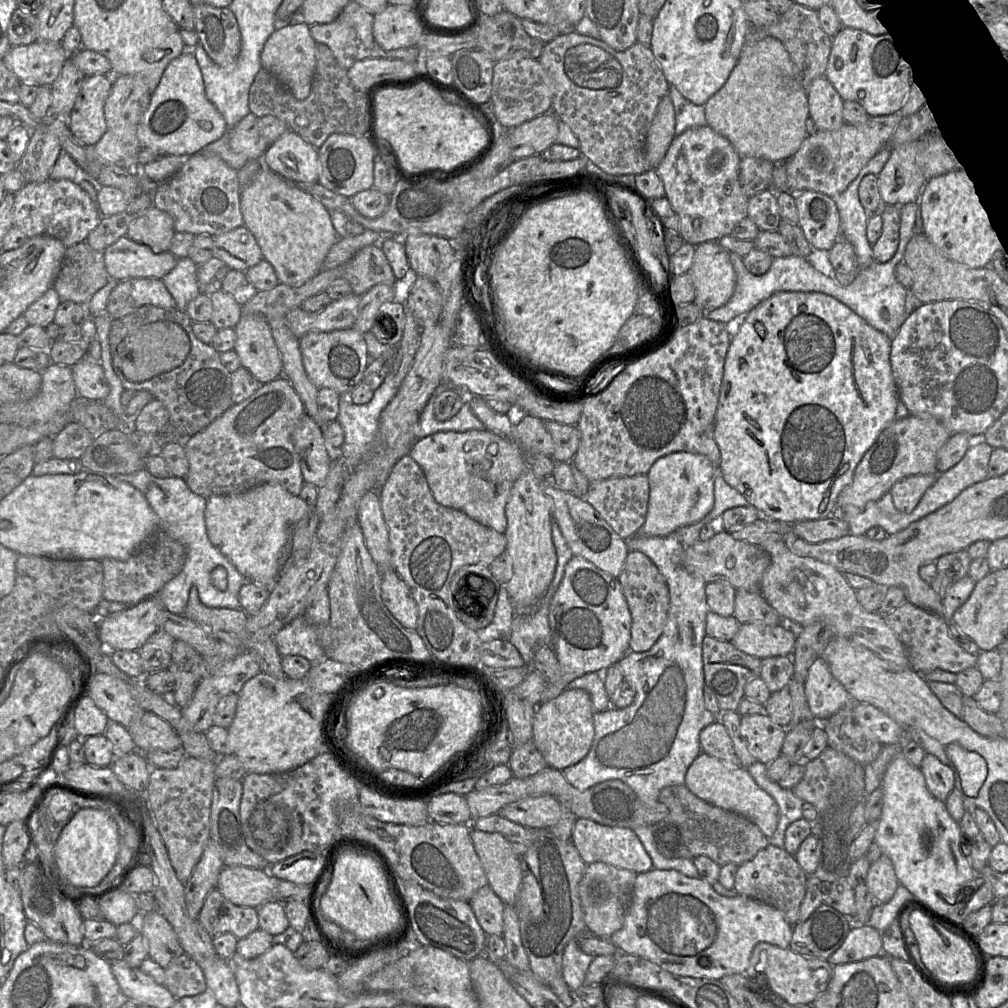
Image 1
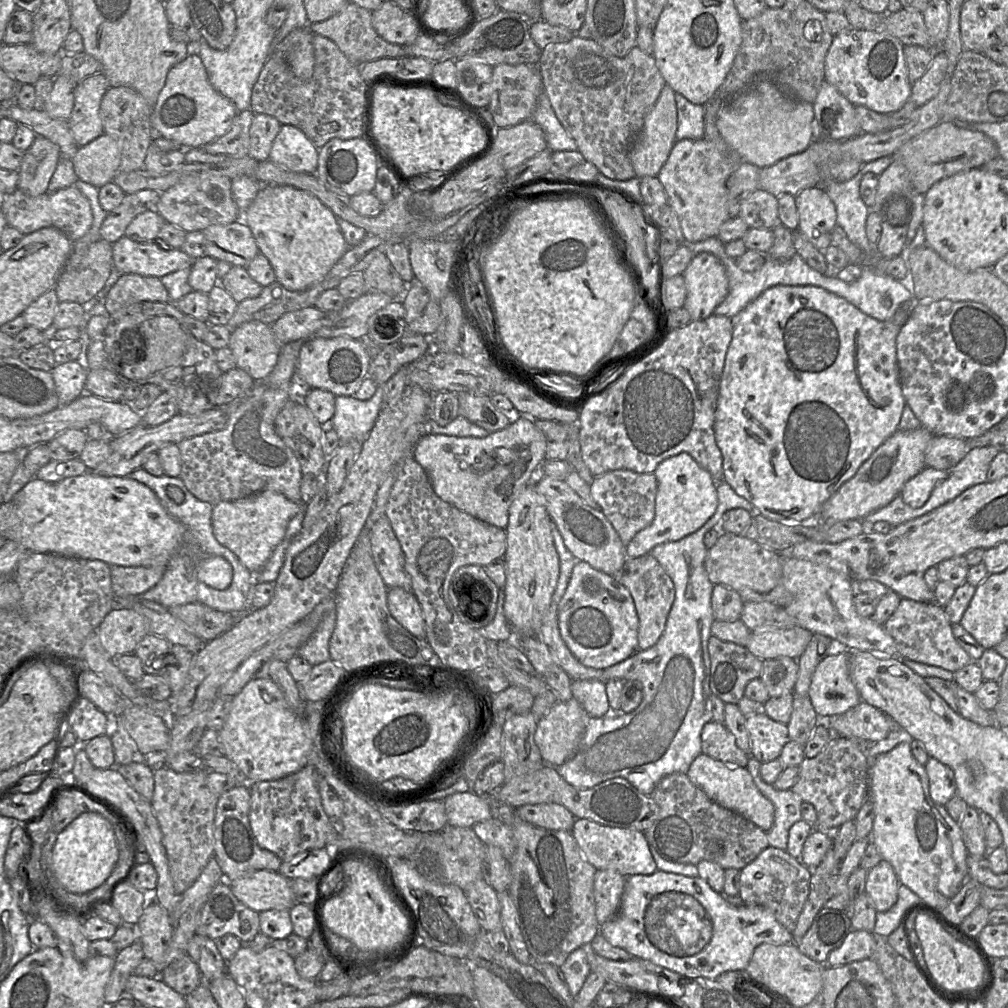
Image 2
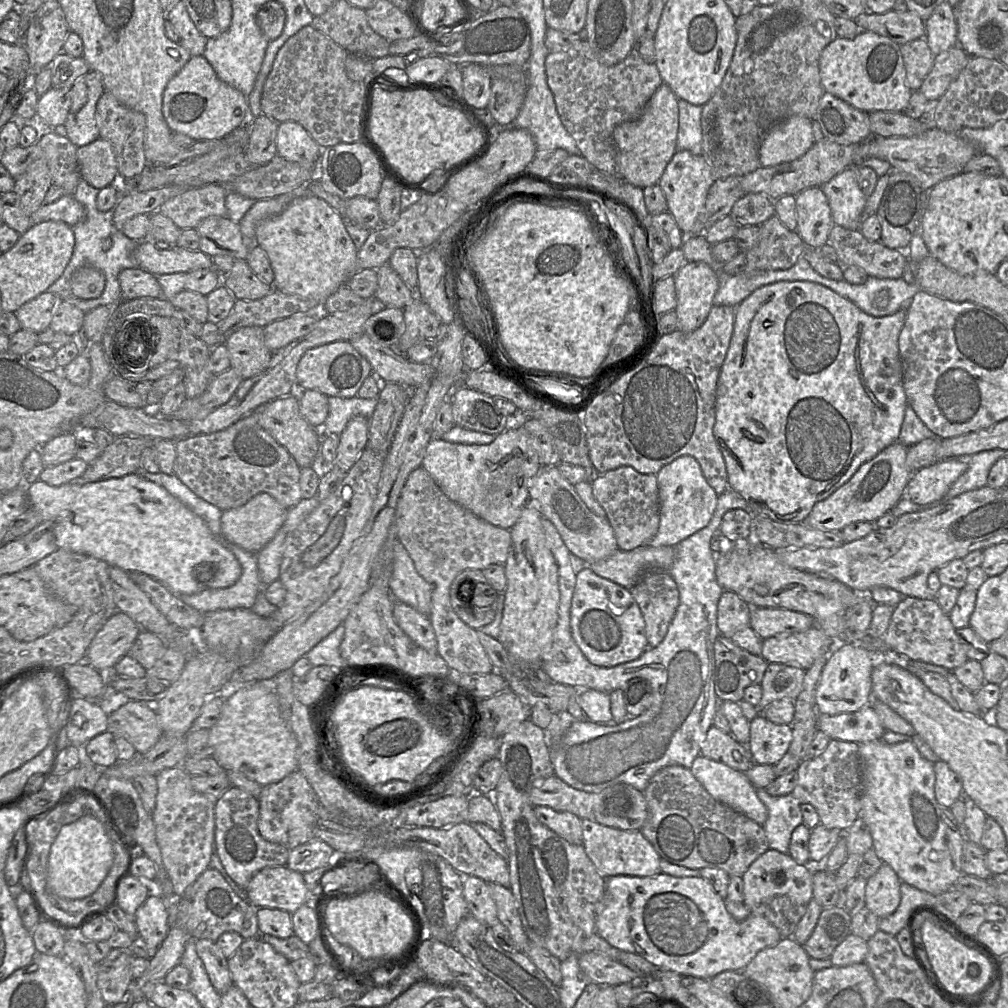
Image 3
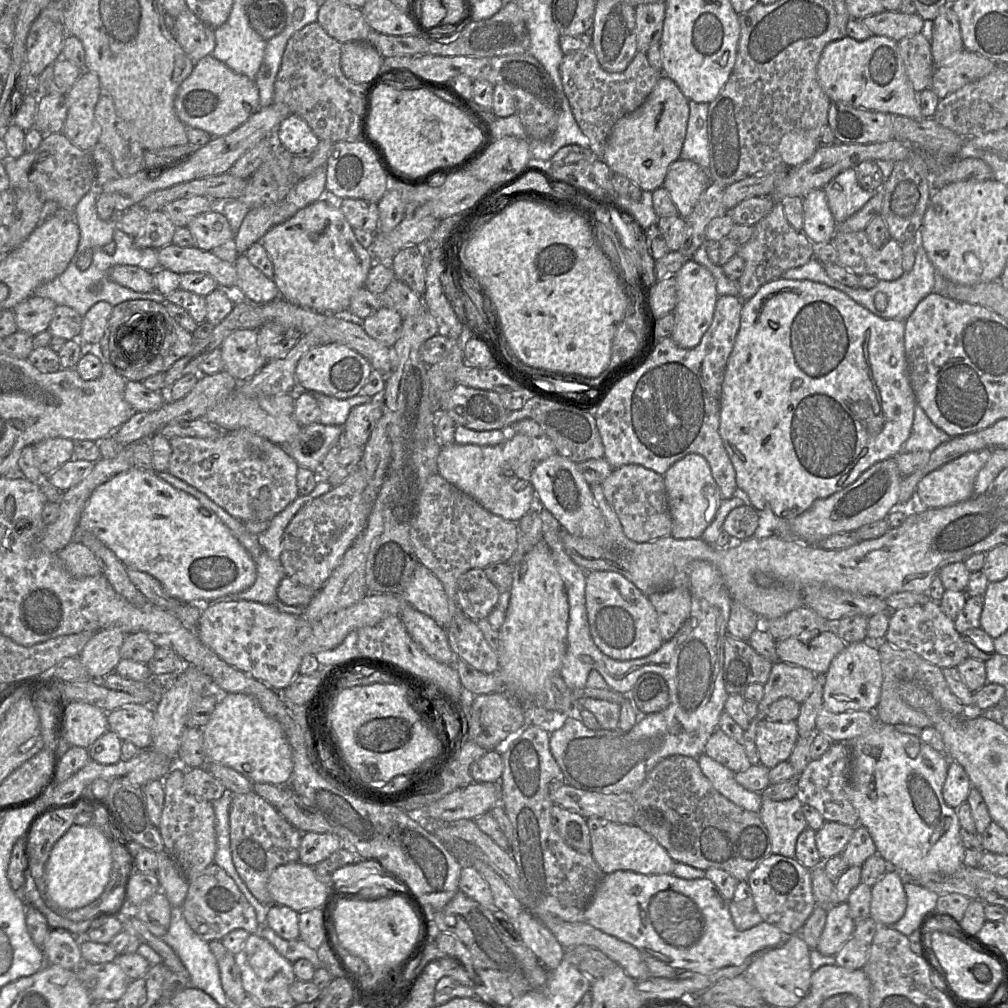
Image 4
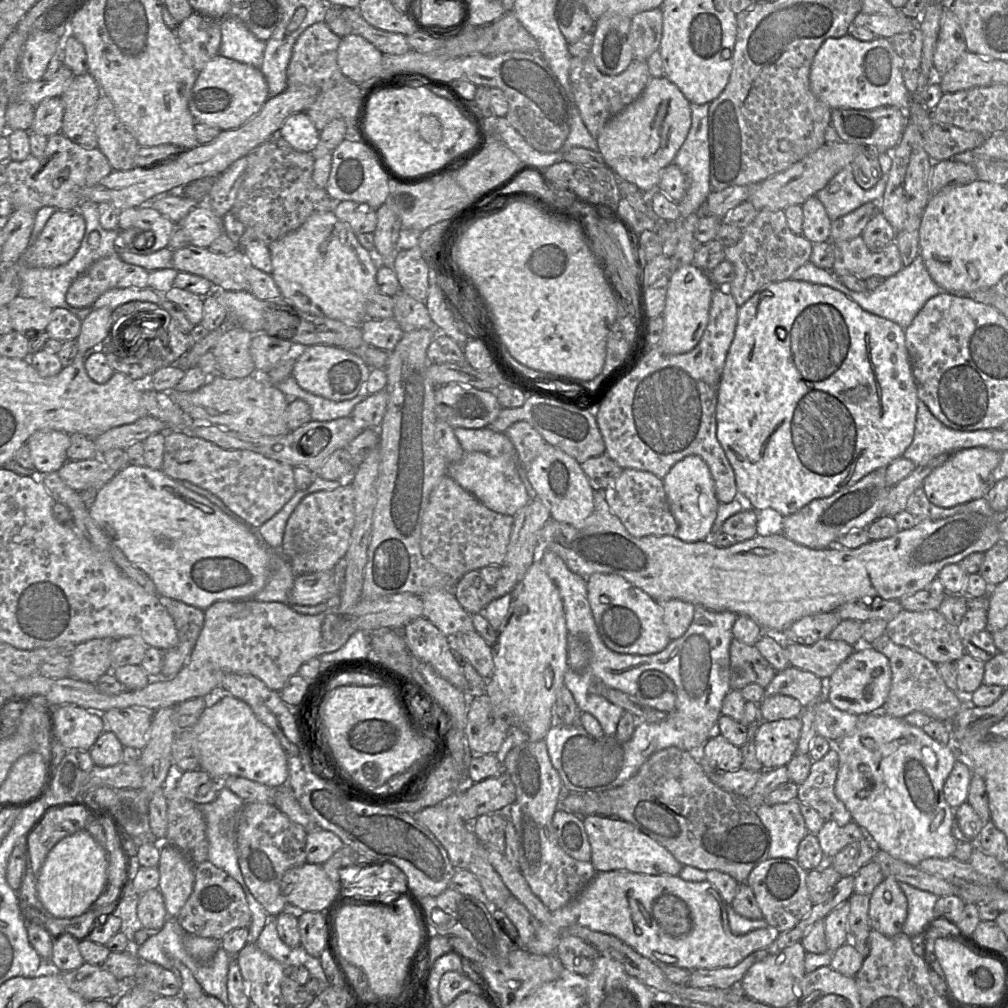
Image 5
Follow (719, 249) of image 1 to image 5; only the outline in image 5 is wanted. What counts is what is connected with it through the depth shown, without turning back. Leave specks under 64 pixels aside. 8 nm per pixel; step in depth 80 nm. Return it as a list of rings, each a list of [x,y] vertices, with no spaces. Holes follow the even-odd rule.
[[[694,264],[673,270],[668,278],[665,308],[662,313],[664,331],[657,347],[667,355],[684,354],[698,345],[708,325],[714,285],[708,273]]]

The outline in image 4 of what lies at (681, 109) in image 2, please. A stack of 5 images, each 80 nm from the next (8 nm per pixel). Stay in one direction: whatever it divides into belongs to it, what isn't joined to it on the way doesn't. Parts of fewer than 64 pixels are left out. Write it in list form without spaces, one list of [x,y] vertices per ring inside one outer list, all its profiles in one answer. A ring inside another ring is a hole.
[[[688,100],[689,118],[680,158],[691,160],[708,172],[709,144],[707,133],[708,103]]]

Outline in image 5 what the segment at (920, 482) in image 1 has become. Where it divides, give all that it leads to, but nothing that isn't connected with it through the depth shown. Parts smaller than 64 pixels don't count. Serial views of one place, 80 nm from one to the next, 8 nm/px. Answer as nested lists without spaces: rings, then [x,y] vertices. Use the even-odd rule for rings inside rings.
[[[983,447],[956,451],[924,479],[922,488],[928,500],[936,506],[951,508],[985,497],[992,486],[992,472],[1000,463],[1001,453]]]

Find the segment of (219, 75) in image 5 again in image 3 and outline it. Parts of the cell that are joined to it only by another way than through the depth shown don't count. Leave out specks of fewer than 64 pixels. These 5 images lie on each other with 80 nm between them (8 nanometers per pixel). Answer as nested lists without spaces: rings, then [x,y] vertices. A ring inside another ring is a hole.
[[[192,56],[185,66],[168,82],[162,111],[174,133],[188,135],[196,141],[224,139],[236,129],[254,120],[249,100],[240,90],[223,82],[203,56]]]

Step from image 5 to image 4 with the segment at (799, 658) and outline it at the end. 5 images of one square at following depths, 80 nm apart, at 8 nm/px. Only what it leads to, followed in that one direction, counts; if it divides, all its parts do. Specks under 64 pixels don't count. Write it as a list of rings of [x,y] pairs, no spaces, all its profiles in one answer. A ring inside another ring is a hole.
[[[828,629],[808,641],[796,637],[776,641],[776,652],[779,661],[802,666],[816,675],[825,675],[833,658],[846,645],[832,629]]]

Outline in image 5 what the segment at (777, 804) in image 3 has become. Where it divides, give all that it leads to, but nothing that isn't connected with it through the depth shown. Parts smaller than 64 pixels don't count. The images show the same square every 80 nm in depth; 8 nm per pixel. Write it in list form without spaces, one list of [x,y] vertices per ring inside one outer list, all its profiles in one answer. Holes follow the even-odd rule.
[[[791,800],[776,805],[761,803],[755,809],[769,832],[769,857],[796,860],[799,844],[809,833],[799,801]]]

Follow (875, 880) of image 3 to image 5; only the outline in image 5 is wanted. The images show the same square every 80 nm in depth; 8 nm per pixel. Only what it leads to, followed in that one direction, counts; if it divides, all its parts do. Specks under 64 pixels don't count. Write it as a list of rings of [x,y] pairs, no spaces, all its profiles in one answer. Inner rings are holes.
[[[885,877],[870,896],[870,928],[886,936],[901,933],[907,918],[907,906],[907,898],[899,882]]]

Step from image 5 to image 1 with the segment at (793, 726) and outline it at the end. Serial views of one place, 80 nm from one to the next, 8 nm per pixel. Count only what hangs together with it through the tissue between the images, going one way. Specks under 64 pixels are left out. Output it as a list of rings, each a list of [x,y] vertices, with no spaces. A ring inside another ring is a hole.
[[[766,713],[741,716],[740,729],[758,762],[768,765],[781,755],[787,728],[774,723]]]

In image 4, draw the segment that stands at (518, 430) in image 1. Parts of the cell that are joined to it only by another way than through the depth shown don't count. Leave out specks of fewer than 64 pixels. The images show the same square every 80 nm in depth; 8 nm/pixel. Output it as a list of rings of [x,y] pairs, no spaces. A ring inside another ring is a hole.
[[[509,434],[509,439],[496,446],[451,443],[441,447],[438,474],[469,495],[490,513],[518,522],[536,505],[531,482],[536,464],[530,459],[530,441],[522,434]]]

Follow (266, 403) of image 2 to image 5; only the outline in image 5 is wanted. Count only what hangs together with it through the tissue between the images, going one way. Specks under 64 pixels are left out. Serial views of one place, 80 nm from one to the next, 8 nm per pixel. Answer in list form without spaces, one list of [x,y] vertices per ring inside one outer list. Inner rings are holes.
[[[170,430],[165,433],[165,448],[161,471],[168,477],[189,481],[219,497],[245,524],[257,530],[278,513],[296,493],[294,468],[249,450],[225,450],[202,438],[189,435],[187,430]]]

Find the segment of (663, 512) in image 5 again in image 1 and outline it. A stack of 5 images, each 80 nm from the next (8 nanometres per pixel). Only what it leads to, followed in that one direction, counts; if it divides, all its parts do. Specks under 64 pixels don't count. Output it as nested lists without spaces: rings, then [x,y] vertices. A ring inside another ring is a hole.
[[[634,475],[590,482],[585,500],[622,539],[627,541],[637,534],[646,520],[649,494],[647,475]]]

